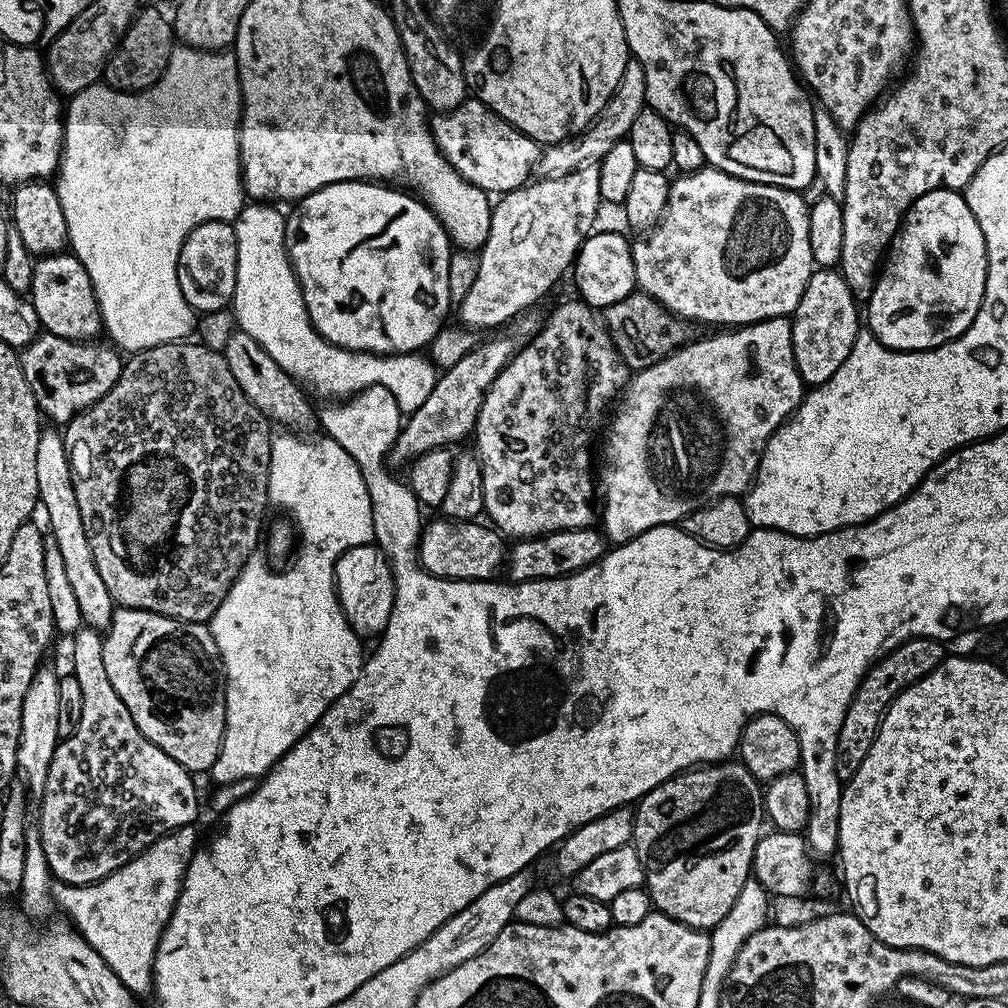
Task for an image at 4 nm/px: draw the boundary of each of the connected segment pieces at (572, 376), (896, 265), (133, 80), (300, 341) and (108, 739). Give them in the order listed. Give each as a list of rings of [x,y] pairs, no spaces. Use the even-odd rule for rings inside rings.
[[[573,298],[573,300],[568,300],[565,304],[560,304],[557,306],[556,309],[553,310],[552,313],[548,316],[548,321],[545,324],[542,324],[542,327],[527,341],[528,344],[519,349],[516,355],[513,356],[512,360],[507,364],[507,366],[502,369],[502,371],[498,374],[496,378],[494,378],[494,382],[490,387],[488,387],[488,393],[484,395],[484,401],[482,402],[482,406],[480,407],[480,413],[478,414],[478,418],[476,419],[476,427],[474,429],[474,441],[476,440],[476,448],[475,451],[478,453],[480,458],[480,465],[482,466],[482,490],[484,491],[484,512],[486,513],[487,519],[491,521],[493,525],[505,537],[508,538],[531,538],[533,536],[545,536],[546,534],[550,534],[551,532],[557,532],[558,530],[574,530],[575,528],[587,528],[589,525],[593,523],[592,520],[592,499],[597,499],[598,496],[598,484],[597,481],[594,479],[594,472],[592,476],[592,452],[588,447],[592,444],[592,439],[596,436],[596,431],[601,428],[602,425],[605,423],[604,420],[604,407],[607,406],[608,400],[615,401],[617,399],[618,393],[627,385],[630,379],[630,369],[628,363],[624,360],[620,359],[619,354],[616,352],[616,347],[614,346],[614,342],[612,339],[608,337],[608,329],[604,327],[601,317],[597,315],[593,309],[589,308],[587,304],[584,303],[583,300],[579,298]]]
[[[954,188],[930,190],[930,194],[922,194],[922,198],[912,203],[891,242],[872,297],[866,302],[867,327],[887,348],[898,352],[924,352],[956,340],[972,325],[982,306],[987,273],[986,238],[982,238],[978,218],[970,214],[963,191]]]
[[[141,7],[130,22],[126,34],[118,42],[106,63],[104,63],[103,83],[117,92],[145,92],[151,84],[160,81],[160,75],[170,62],[174,47],[174,24],[156,8]]]
[[[270,204],[252,207],[256,208],[243,210],[234,226],[238,238],[238,273],[230,308],[234,310],[239,331],[254,338],[258,346],[262,346],[262,350],[266,350],[266,354],[286,370],[286,374],[313,393],[328,396],[324,398],[347,398],[377,384],[386,386],[386,390],[394,394],[401,413],[411,414],[418,410],[422,402],[430,398],[430,390],[434,390],[438,375],[436,365],[424,354],[352,352],[322,338],[310,322],[292,261],[288,259],[283,211]]]
[[[82,626],[71,637],[71,640],[72,668],[70,668],[70,672],[71,675],[78,678],[78,686],[82,686],[82,718],[78,722],[73,736],[63,737],[54,750],[54,758],[50,762],[50,774],[46,776],[46,790],[38,800],[38,804],[40,804],[38,827],[42,850],[46,850],[46,862],[50,866],[53,877],[64,884],[93,884],[114,874],[114,870],[126,866],[126,862],[130,862],[138,854],[142,854],[142,850],[146,850],[154,842],[158,842],[158,838],[162,838],[166,833],[173,832],[175,828],[181,828],[187,824],[196,824],[198,820],[196,811],[199,810],[200,804],[196,801],[196,784],[192,781],[195,780],[193,773],[185,770],[181,764],[174,762],[174,758],[170,758],[170,754],[166,754],[161,748],[154,746],[154,742],[146,739],[142,730],[138,730],[130,710],[126,710],[126,702],[122,702],[122,698],[118,698],[118,690],[114,690],[114,686],[110,686],[110,678],[106,675],[106,662],[102,662],[103,635],[95,628]]]

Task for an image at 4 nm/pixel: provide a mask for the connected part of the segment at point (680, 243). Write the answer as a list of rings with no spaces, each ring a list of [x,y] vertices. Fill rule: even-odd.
[[[705,166],[697,169],[696,172],[686,172],[675,177],[668,185],[668,197],[666,198],[666,208],[662,210],[660,215],[660,221],[655,226],[647,230],[641,231],[640,236],[637,240],[631,241],[632,246],[632,257],[634,258],[634,270],[636,271],[636,283],[639,291],[645,292],[647,296],[653,296],[655,300],[667,308],[669,312],[673,312],[674,315],[680,316],[682,319],[689,322],[697,322],[701,320],[704,324],[720,324],[716,326],[747,326],[749,324],[757,324],[759,320],[773,320],[775,316],[783,316],[785,318],[791,317],[792,313],[795,312],[798,302],[802,298],[802,294],[806,290],[806,282],[812,277],[814,271],[814,265],[812,262],[812,255],[810,254],[810,226],[808,225],[808,205],[805,204],[801,193],[799,191],[790,188],[779,188],[778,186],[770,186],[769,184],[759,184],[758,182],[750,182],[749,180],[743,180],[737,176],[731,176],[726,174],[722,170],[713,168],[711,166]]]

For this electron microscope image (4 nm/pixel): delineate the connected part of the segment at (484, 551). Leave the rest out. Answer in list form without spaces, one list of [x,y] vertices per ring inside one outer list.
[[[439,518],[423,525],[420,533],[418,555],[420,565],[427,572],[441,576],[447,580],[490,580],[497,575],[496,571],[503,569],[506,564],[506,540],[495,527],[487,523],[480,524],[476,520],[449,520]]]

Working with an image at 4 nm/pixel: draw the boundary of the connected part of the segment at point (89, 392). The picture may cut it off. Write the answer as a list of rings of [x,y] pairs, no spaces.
[[[44,332],[19,353],[26,382],[30,382],[36,404],[47,419],[49,416],[57,420],[52,421],[57,425],[67,425],[78,413],[85,412],[91,404],[102,399],[112,389],[114,382],[118,382],[122,367],[121,353],[107,343],[100,343],[67,340]]]

